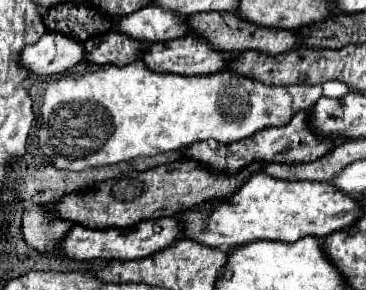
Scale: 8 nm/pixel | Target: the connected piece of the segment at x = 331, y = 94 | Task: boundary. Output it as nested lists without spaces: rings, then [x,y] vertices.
[[[324,82],[322,86],[324,86],[324,96],[328,98],[344,98],[350,92],[350,88],[344,82]]]

